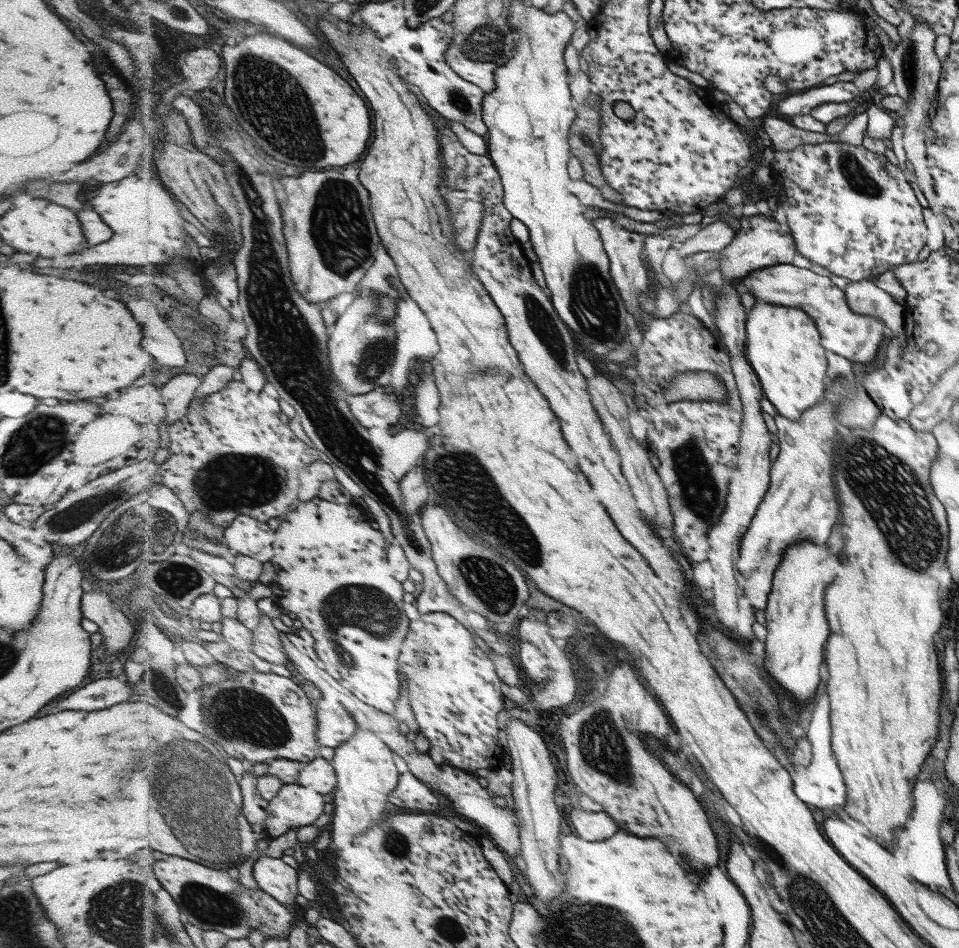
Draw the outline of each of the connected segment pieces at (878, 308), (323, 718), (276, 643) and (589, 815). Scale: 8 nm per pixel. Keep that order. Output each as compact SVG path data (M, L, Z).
M867 280L851 281L842 291L846 292L850 308L855 313L881 320L884 327L888 328L889 334L893 334L902 348L904 340L902 305L897 304L890 294Z
M319 710L319 744L335 749L351 740L357 731L357 722L347 710Z
M265 622L263 626L259 625L259 629L253 631L253 653L265 661L287 666L289 658L287 658L287 652L283 648L283 642L279 638L281 632L275 628L273 622L269 622L269 624Z
M573 809L569 820L575 833L588 841L603 841L619 832L619 825L607 812Z

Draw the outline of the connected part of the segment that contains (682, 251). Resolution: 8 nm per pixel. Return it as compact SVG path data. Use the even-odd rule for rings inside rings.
M721 218L704 227L704 229L692 236L689 240L677 246L678 253L684 258L686 256L697 254L697 252L722 252L729 246L736 237L735 230L731 228L729 222Z

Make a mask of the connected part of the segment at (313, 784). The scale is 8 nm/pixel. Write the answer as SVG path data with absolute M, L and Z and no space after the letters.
M318 757L306 764L300 772L298 782L301 786L313 789L321 794L334 792L338 787L338 776L331 761Z

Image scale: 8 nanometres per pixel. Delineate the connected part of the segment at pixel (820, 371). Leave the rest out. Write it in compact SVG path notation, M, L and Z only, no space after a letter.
M758 301L749 312L746 329L746 357L760 378L764 396L774 405L777 414L799 421L807 408L823 396L827 360L813 321L801 308Z

